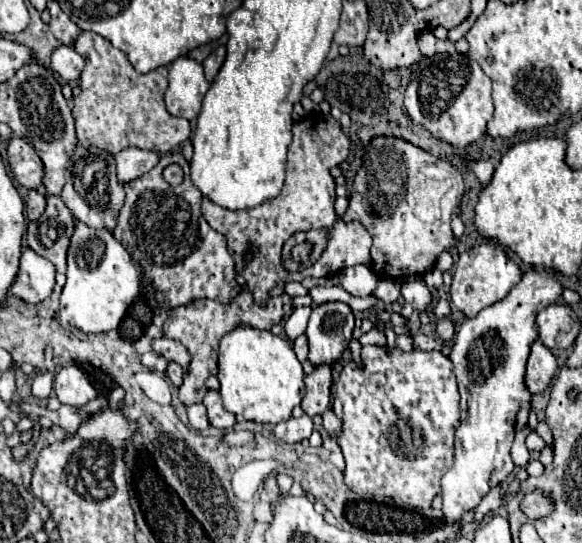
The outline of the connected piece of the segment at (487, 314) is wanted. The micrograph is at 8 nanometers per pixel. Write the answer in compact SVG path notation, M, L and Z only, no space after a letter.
M530 269L524 273L520 283L506 295L506 299L486 307L474 319L466 319L462 323L450 353L450 361L454 365L454 375L460 389L460 425L456 429L454 463L442 477L442 511L448 521L460 521L464 511L474 509L490 493L492 487L502 485L506 477L512 473L514 463L510 457L510 447L516 431L528 425L528 415L532 409L532 393L526 389L524 375L530 347L538 339L538 331L534 325L536 311L542 311L548 305L558 303L562 293L564 285L554 273L548 273L544 269Z

